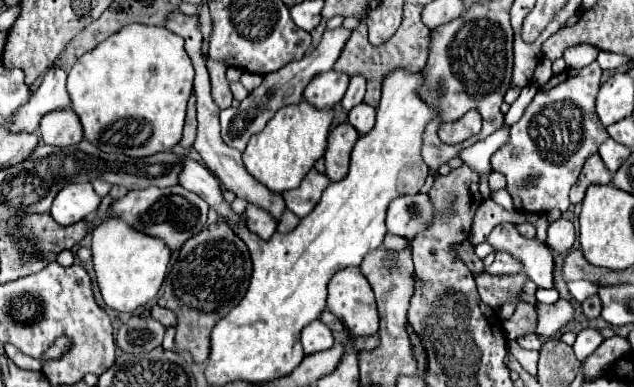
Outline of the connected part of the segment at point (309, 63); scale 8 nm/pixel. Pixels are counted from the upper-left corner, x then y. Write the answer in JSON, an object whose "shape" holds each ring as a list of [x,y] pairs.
{"shape":[[[337,27],[337,29],[327,29],[323,33],[323,39],[321,43],[309,53],[305,55],[303,59],[299,61],[293,61],[291,65],[285,65],[283,69],[263,77],[263,83],[247,95],[245,101],[241,101],[241,105],[235,109],[235,107],[229,107],[229,109],[223,109],[219,119],[221,119],[221,139],[231,145],[233,149],[239,149],[239,151],[245,151],[247,147],[247,141],[251,135],[259,133],[267,121],[275,115],[275,111],[279,111],[281,107],[285,105],[293,105],[293,103],[299,103],[303,97],[303,89],[307,87],[307,83],[317,75],[317,73],[323,73],[323,71],[329,71],[333,69],[335,61],[339,59],[341,55],[341,49],[345,47],[347,39],[351,35],[351,29],[345,29],[345,27]]]}

